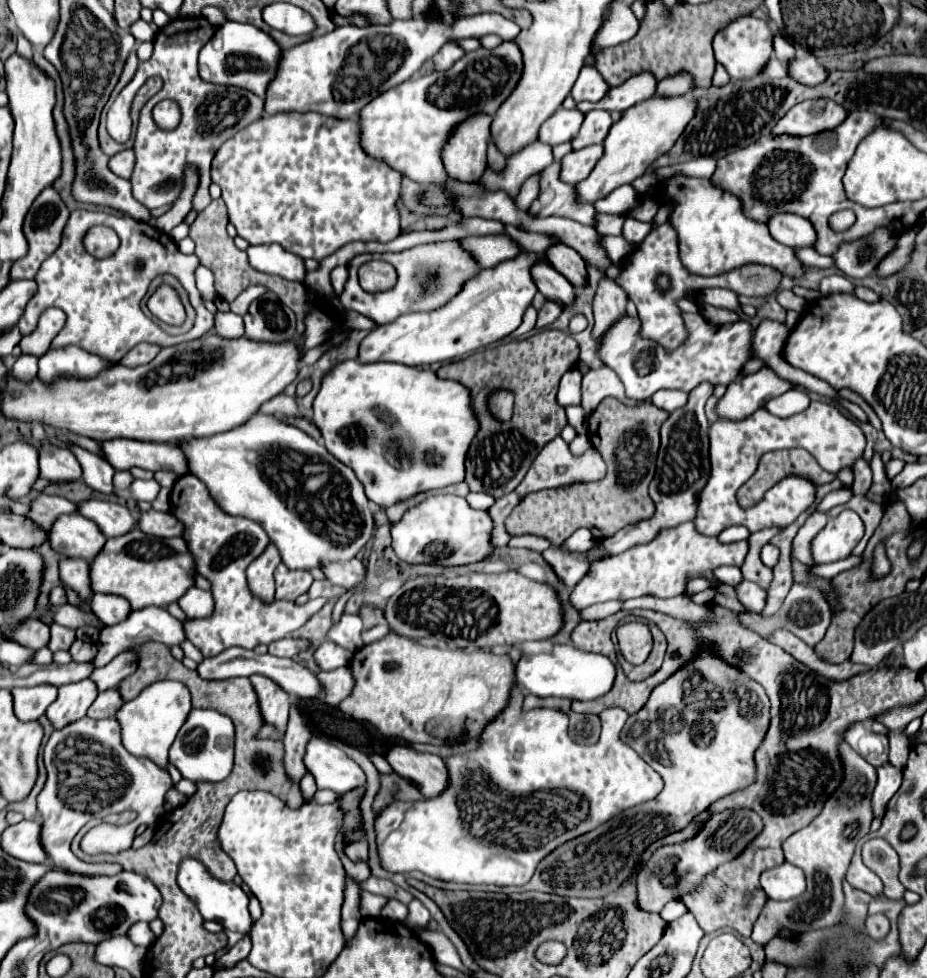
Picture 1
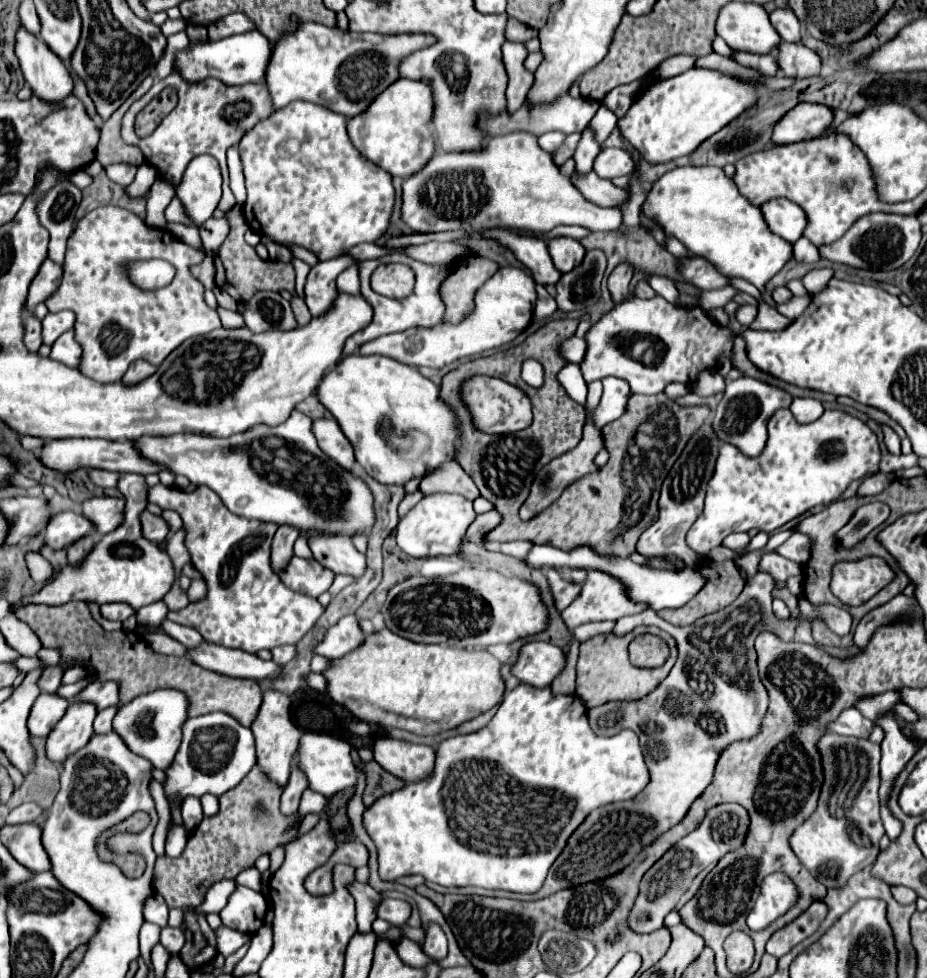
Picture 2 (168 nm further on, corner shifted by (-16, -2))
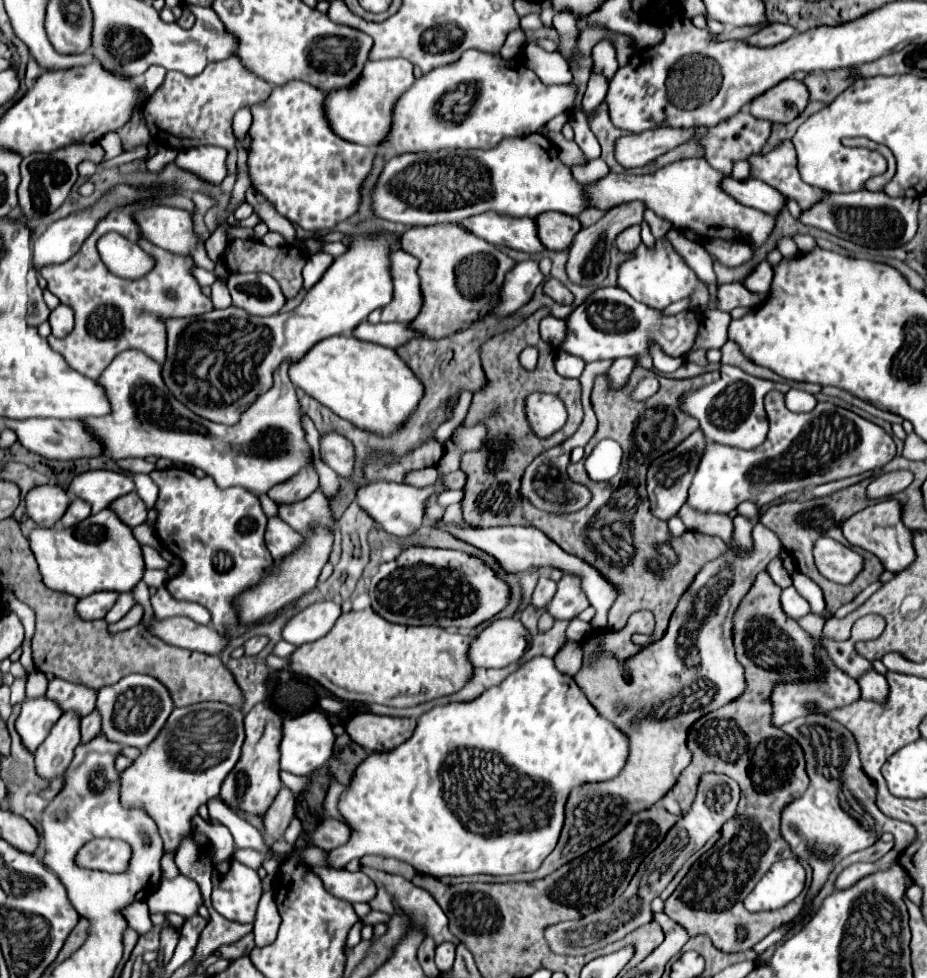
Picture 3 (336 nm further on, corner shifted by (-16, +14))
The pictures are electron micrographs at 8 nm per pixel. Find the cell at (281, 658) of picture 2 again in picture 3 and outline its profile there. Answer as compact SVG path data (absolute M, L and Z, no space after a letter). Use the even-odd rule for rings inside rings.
M256 636L256 638L246 640L246 642L242 644L242 646L244 646L244 656L254 656L254 654L258 654L258 652L266 646L266 642L268 642L266 636Z

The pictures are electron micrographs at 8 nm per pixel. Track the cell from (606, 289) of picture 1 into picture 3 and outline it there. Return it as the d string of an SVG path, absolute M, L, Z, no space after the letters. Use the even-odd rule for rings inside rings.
M634 224L634 226L628 226L624 232L618 234L616 238L616 246L620 252L624 254L632 254L638 246L642 244L640 240L640 224Z

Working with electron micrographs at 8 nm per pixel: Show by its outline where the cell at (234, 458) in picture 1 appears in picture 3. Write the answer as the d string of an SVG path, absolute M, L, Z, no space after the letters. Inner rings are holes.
M124 350L112 360L112 364L108 364L108 368L104 368L104 372L96 380L110 402L110 408L112 408L110 414L100 418L82 418L82 424L88 430L88 434L92 434L100 442L102 452L112 456L112 460L160 456L172 462L180 462L180 464L204 470L208 476L214 478L214 482L220 488L242 486L250 492L266 494L274 484L288 480L288 476L294 476L302 466L310 462L310 456L312 456L310 446L304 440L296 390L294 390L294 384L288 380L288 366L290 362L284 360L274 370L274 386L242 414L242 420L236 426L222 426L222 424L196 416L192 410L180 404L172 396L172 392L166 388L160 376L160 364L156 364L152 358L144 356L142 352Z

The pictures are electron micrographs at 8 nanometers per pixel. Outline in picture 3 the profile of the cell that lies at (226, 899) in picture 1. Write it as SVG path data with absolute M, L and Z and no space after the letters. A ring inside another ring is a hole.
M236 858L214 864L212 906L218 914L240 924L254 922L258 900L260 878L252 868L244 866Z

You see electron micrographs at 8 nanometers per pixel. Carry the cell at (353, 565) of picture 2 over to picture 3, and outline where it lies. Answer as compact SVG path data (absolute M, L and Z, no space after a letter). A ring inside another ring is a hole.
M320 490L312 492L306 500L298 500L292 504L278 504L278 516L304 536L312 532L314 524L324 524L332 530L336 528L332 508L328 506L328 500Z

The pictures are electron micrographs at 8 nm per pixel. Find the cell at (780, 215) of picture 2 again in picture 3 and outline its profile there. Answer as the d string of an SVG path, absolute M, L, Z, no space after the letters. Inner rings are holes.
M726 176L720 182L720 188L732 196L734 200L738 200L744 206L762 210L766 214L778 214L780 208L786 204L786 198L780 192L774 192L774 188L770 188L768 184L764 184L762 180L750 178L750 180L734 180L732 176Z

